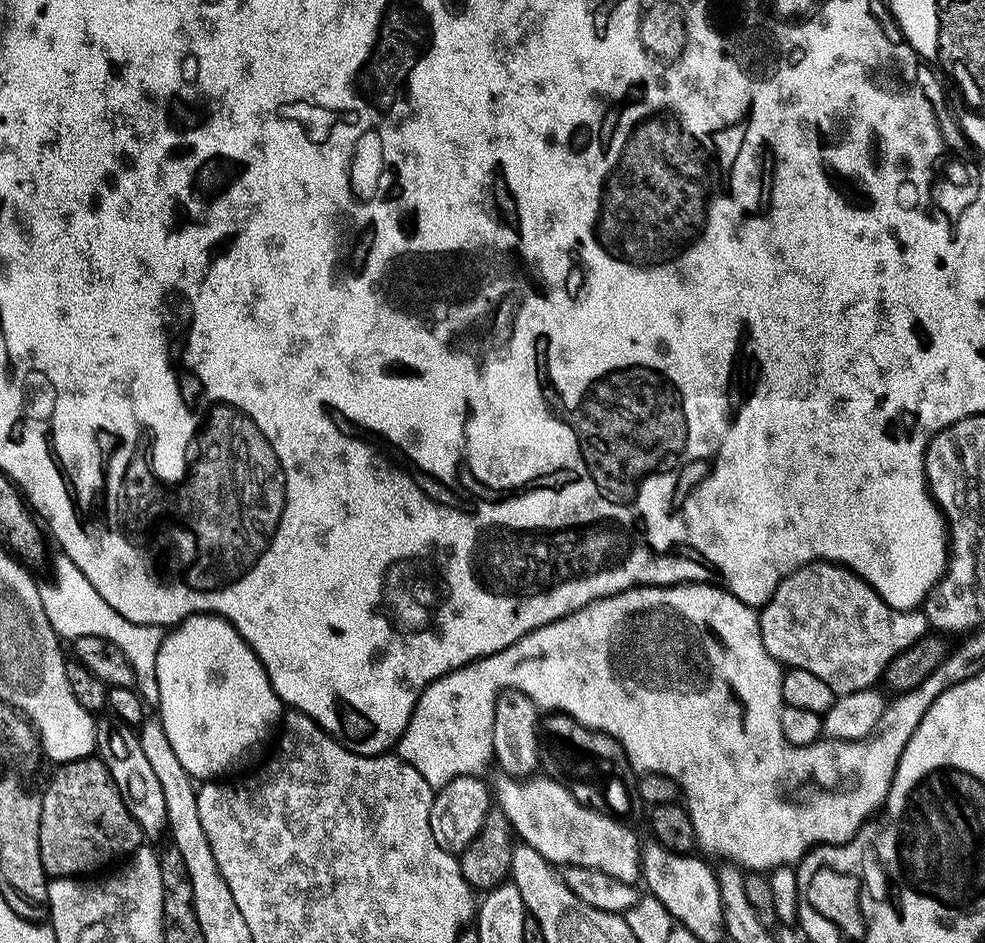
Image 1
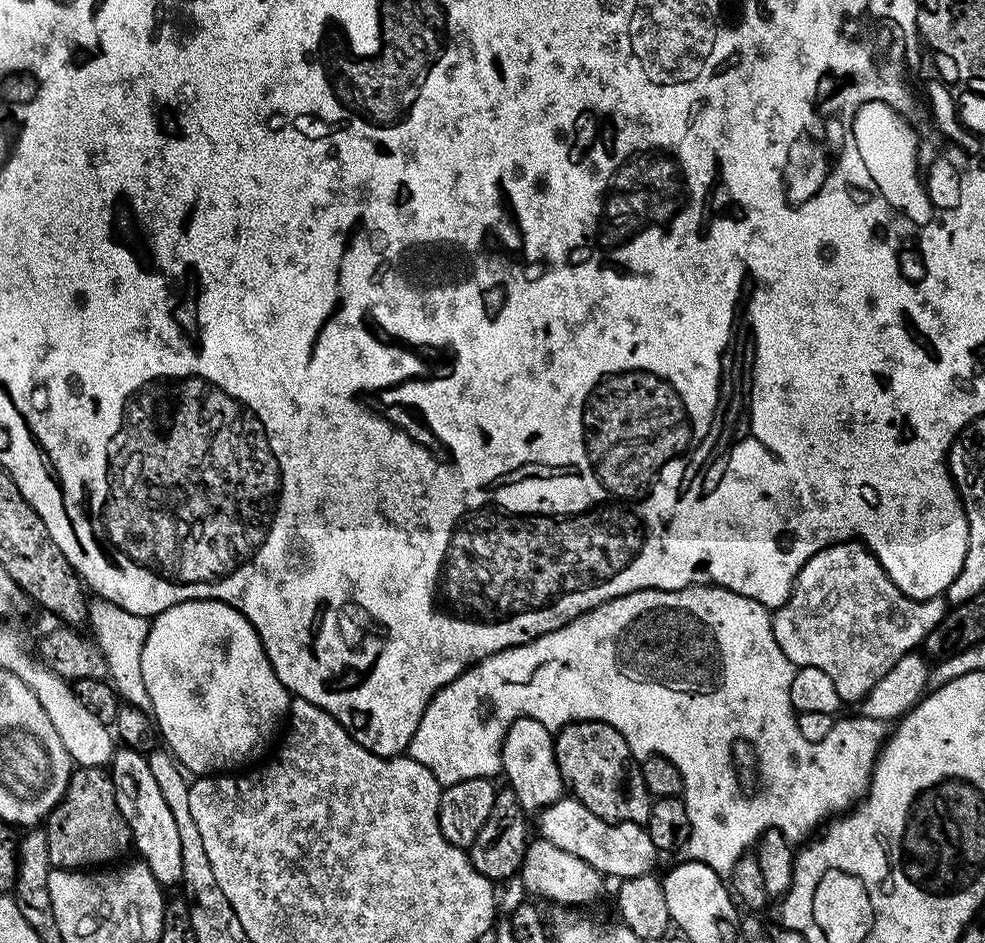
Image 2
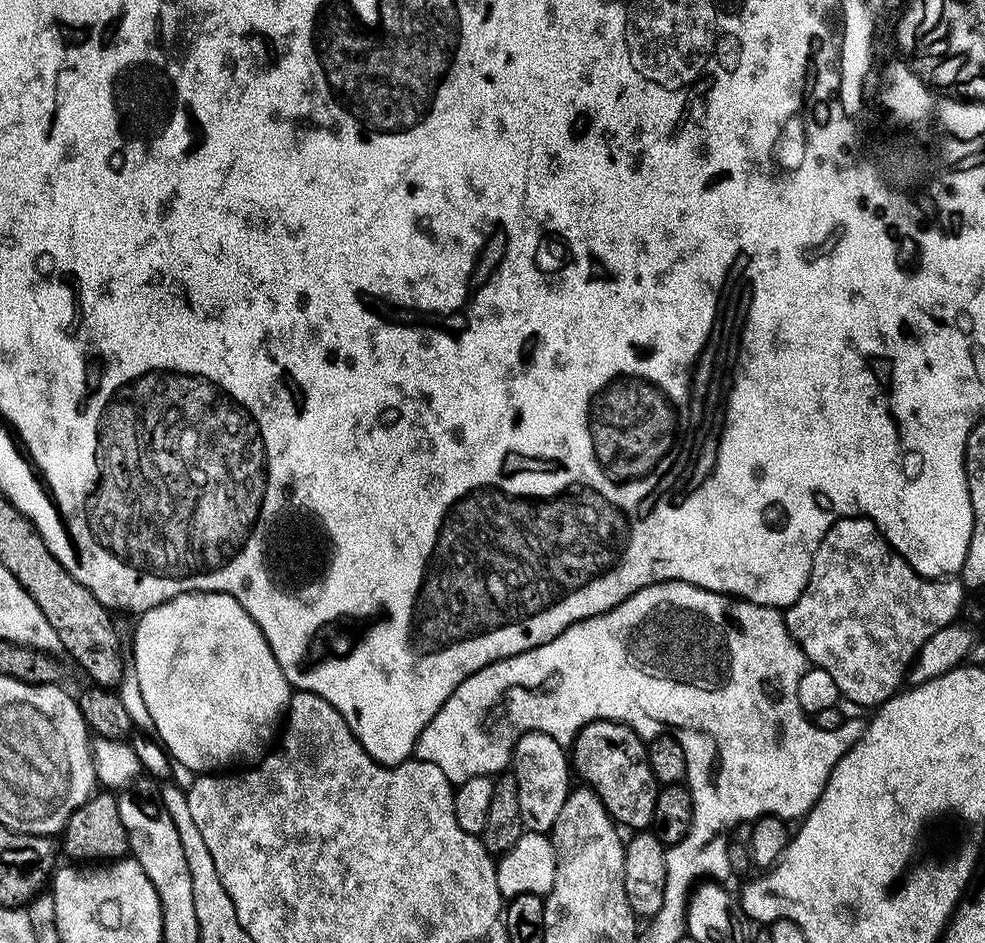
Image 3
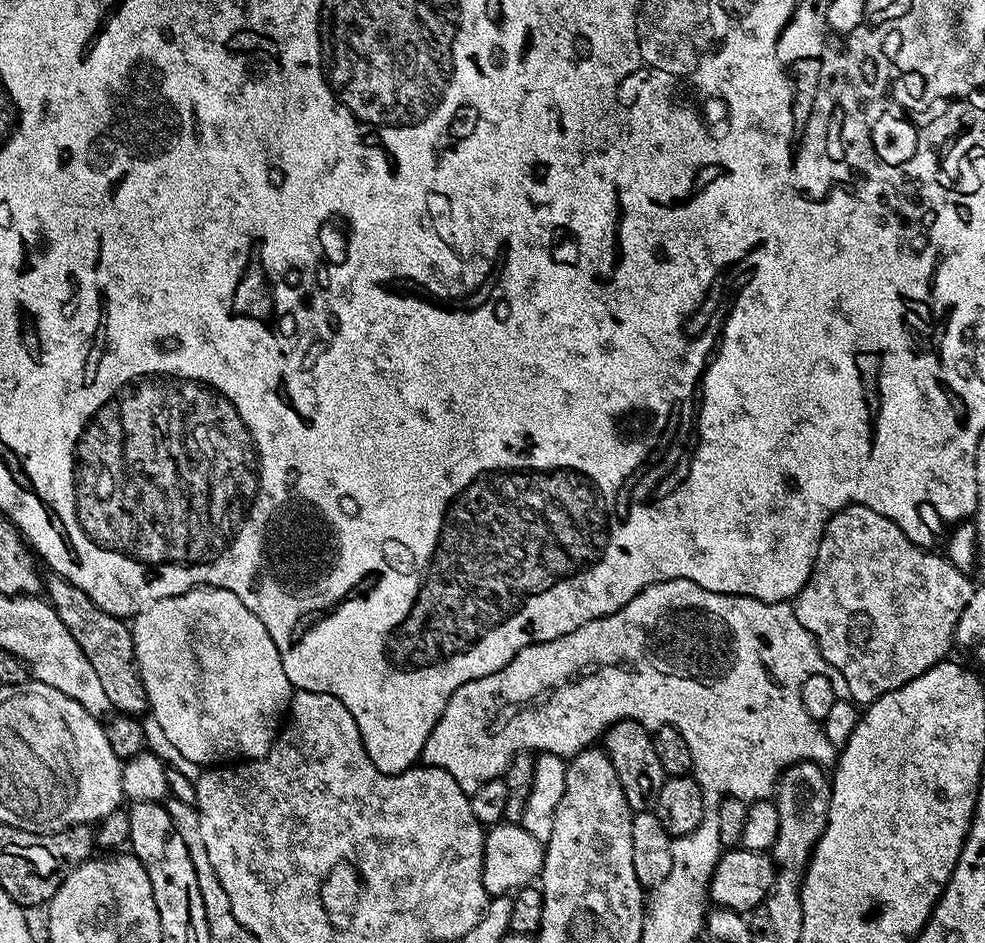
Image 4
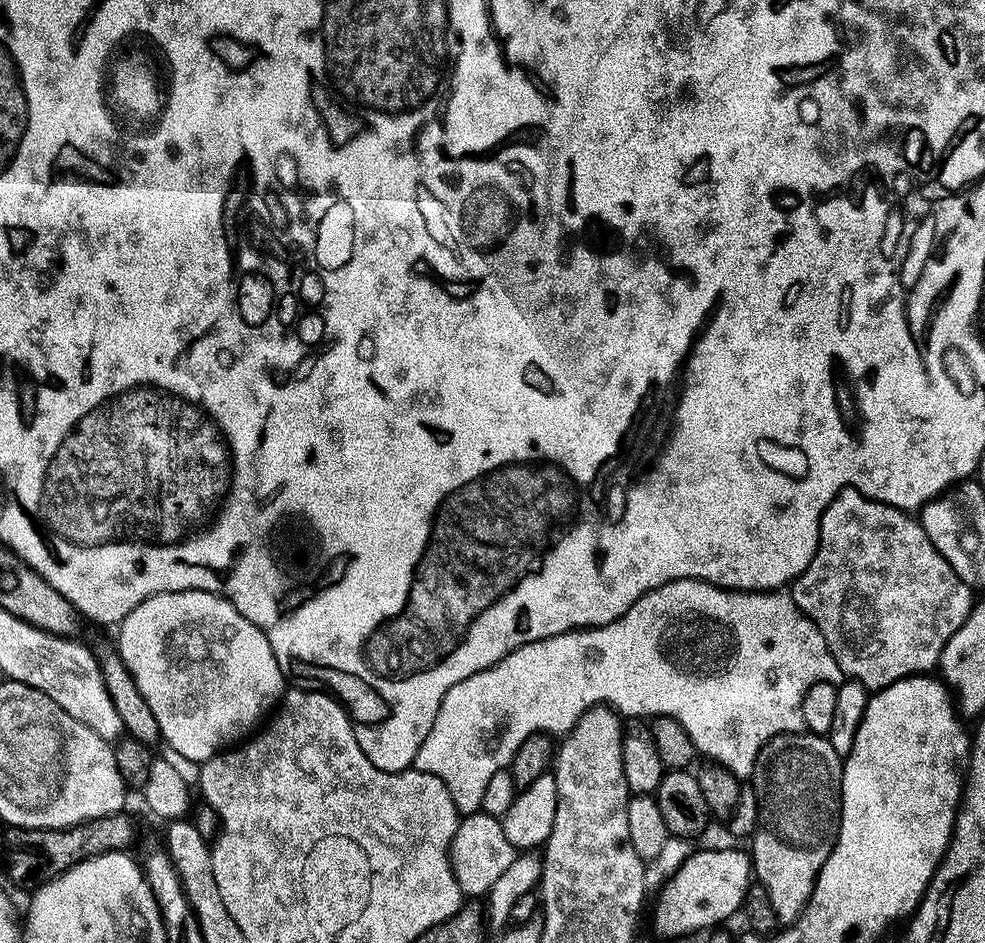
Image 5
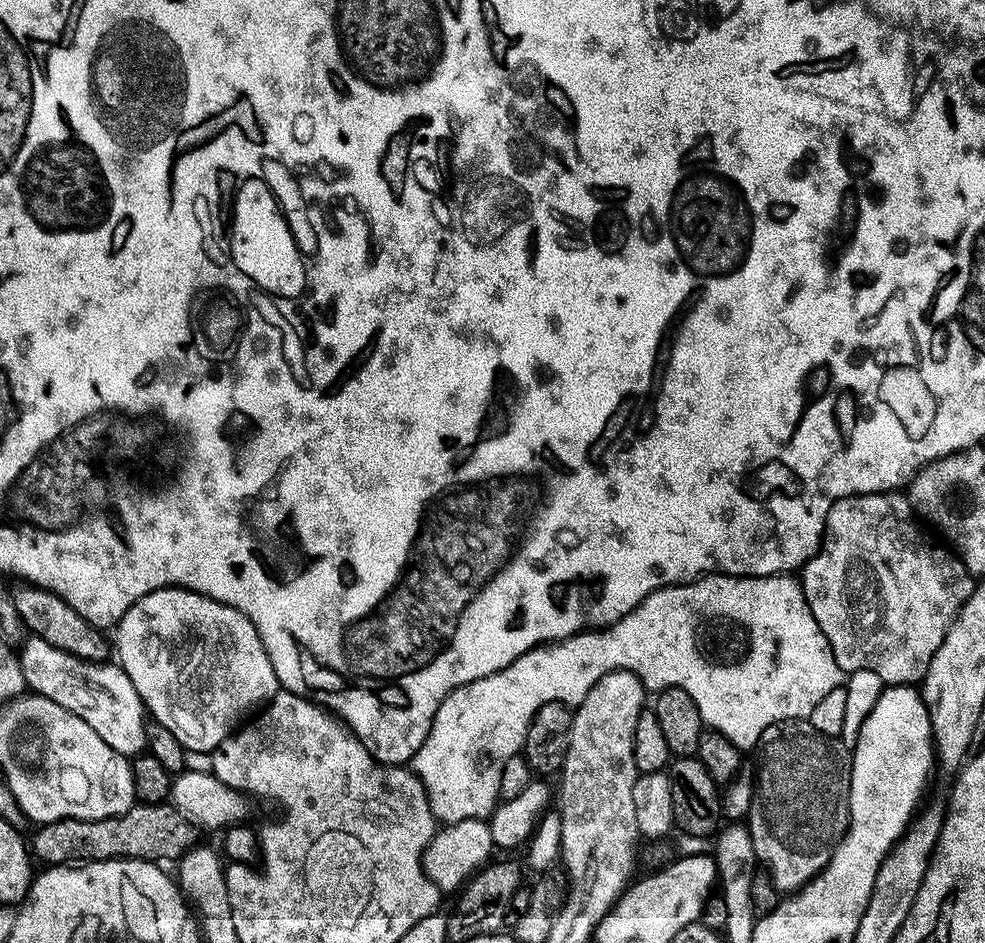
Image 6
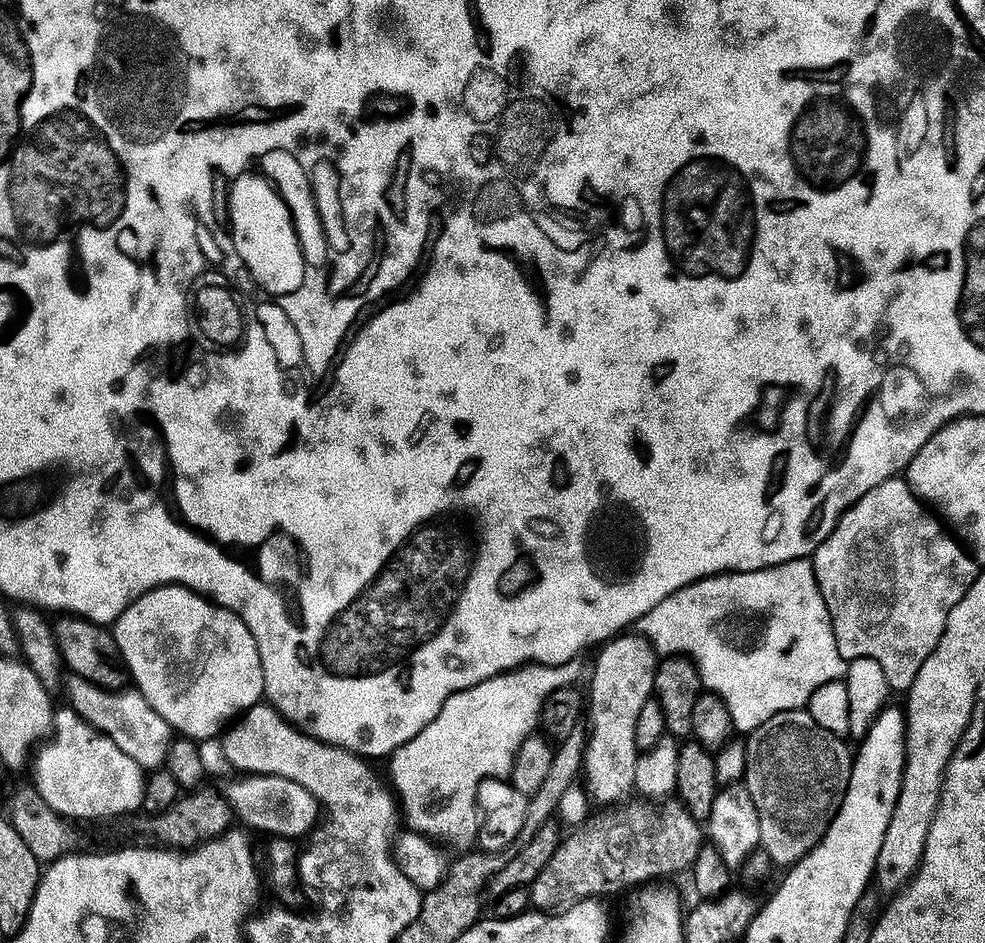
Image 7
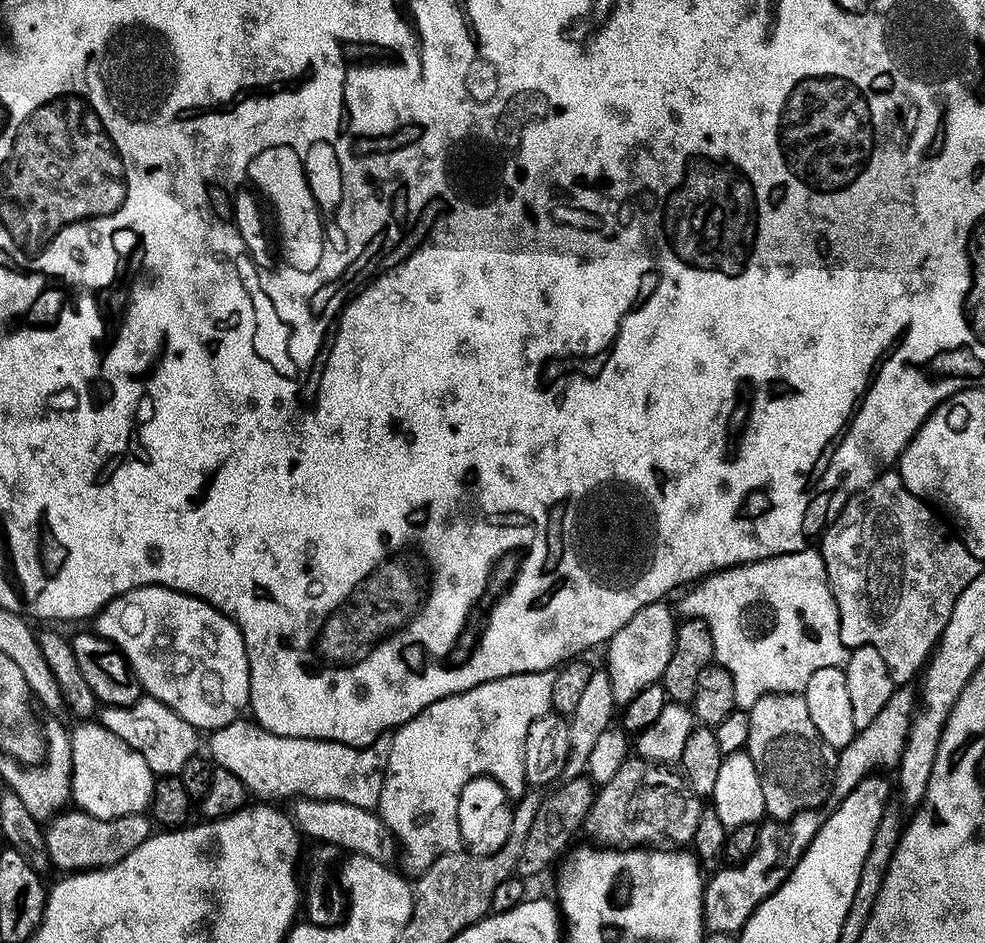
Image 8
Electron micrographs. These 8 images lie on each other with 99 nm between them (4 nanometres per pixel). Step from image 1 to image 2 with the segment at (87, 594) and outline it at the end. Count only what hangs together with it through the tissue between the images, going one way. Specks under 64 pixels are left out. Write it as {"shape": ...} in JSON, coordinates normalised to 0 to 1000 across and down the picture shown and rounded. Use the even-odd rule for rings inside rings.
{"shape":[[[94,635],[89,642],[88,661],[93,662],[95,683],[102,688],[110,704],[110,718],[119,738],[126,747],[154,759],[152,736],[148,736],[148,722],[144,719],[144,685],[150,676],[151,654],[132,651],[110,636]]]}

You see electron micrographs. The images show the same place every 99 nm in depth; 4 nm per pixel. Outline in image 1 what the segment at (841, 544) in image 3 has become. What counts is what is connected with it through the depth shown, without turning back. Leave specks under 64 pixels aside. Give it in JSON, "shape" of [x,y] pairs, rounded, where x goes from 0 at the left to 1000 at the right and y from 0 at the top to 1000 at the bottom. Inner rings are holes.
{"shape":[[[840,596],[803,607],[770,652],[774,685],[783,696],[797,709],[822,710],[850,739],[886,729],[902,703],[944,666],[937,648],[908,647],[874,611]]]}

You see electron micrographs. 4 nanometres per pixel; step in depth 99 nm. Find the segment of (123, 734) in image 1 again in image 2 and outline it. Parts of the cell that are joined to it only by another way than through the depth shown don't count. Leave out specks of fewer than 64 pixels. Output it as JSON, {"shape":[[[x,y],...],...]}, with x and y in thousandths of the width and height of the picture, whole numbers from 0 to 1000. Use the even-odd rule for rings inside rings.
{"shape":[[[125,791],[115,796],[112,807],[112,822],[120,846],[120,859],[132,876],[134,899],[141,911],[156,927],[156,931],[168,943],[182,938],[185,934],[185,893],[181,890],[181,875],[177,873],[177,863],[164,846],[164,838],[156,820],[152,818],[149,801],[135,793]]]}

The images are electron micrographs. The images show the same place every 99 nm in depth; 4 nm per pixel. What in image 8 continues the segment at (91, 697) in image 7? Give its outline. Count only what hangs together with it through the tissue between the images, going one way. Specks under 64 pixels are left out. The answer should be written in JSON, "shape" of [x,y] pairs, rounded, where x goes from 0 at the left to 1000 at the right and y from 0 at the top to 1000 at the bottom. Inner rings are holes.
{"shape":[[[144,740],[136,749],[131,751],[103,750],[99,755],[101,767],[112,774],[128,791],[132,791],[152,812],[152,817],[159,823],[177,823],[183,820],[189,812],[193,803],[200,801],[205,789],[204,777],[193,766],[189,766],[173,749],[169,749],[162,742]],[[204,780],[204,785],[203,785]]]}

